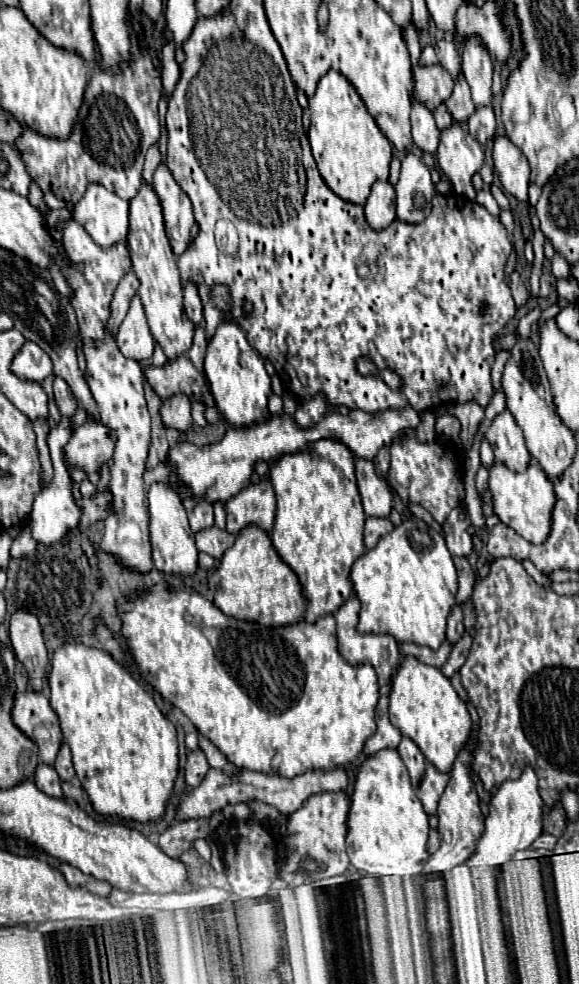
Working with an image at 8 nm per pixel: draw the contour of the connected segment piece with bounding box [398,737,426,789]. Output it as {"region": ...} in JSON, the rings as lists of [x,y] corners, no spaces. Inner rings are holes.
{"region":[[[402,737],[400,745],[398,745],[398,751],[400,751],[402,759],[404,759],[404,765],[406,765],[408,773],[410,773],[412,787],[416,789],[420,785],[420,779],[422,779],[424,771],[426,771],[426,759],[424,759],[422,751],[418,749],[418,745],[408,737]]]}

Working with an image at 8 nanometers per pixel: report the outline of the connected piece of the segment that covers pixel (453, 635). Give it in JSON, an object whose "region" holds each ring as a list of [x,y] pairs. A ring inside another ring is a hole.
{"region":[[[454,605],[450,615],[448,615],[448,631],[446,635],[450,635],[450,639],[454,639],[454,643],[464,635],[464,625],[462,625],[462,607]]]}

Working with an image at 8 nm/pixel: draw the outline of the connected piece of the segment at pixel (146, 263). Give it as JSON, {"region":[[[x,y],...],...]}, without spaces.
{"region":[[[142,179],[142,185],[136,197],[130,199],[130,229],[128,229],[128,251],[132,259],[132,271],[140,279],[138,295],[142,299],[150,331],[160,343],[168,359],[182,355],[190,349],[194,337],[194,325],[186,319],[182,311],[182,283],[180,271],[176,267],[176,257],[170,249],[160,199],[154,193],[154,187]]]}

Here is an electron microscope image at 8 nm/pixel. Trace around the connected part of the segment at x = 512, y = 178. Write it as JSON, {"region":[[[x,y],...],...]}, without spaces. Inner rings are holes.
{"region":[[[500,135],[494,139],[492,159],[504,191],[514,195],[518,201],[528,201],[530,167],[524,153],[506,135]]]}

